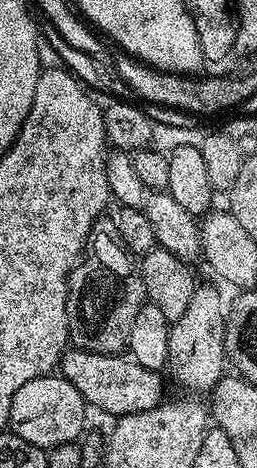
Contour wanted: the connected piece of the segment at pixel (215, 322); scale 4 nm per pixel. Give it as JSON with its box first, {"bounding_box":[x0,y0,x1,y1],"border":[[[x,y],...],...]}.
{"bounding_box":[169,283,227,390],"border":[[[198,283],[183,318],[172,321],[169,330],[169,364],[173,376],[189,388],[212,390],[227,372],[225,354],[226,309],[221,309],[221,292],[209,284]]]}

